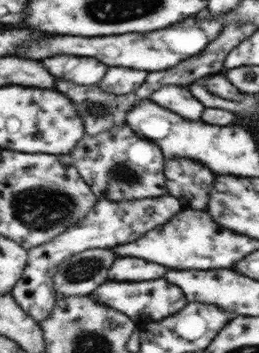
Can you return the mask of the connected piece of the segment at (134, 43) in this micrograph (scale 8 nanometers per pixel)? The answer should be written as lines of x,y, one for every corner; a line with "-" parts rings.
189,17
167,27
163,30
151,31
147,34
109,35
109,37
73,37
73,35
59,35
51,37
39,43
29,43
27,49
19,49
19,57
25,59
45,59
53,55
85,55
101,59
101,63
109,63
115,67
129,67
129,69
141,69
141,71
163,71
169,67
175,67
179,61
199,55
207,43
219,36
219,31
224,26
217,19
199,20

